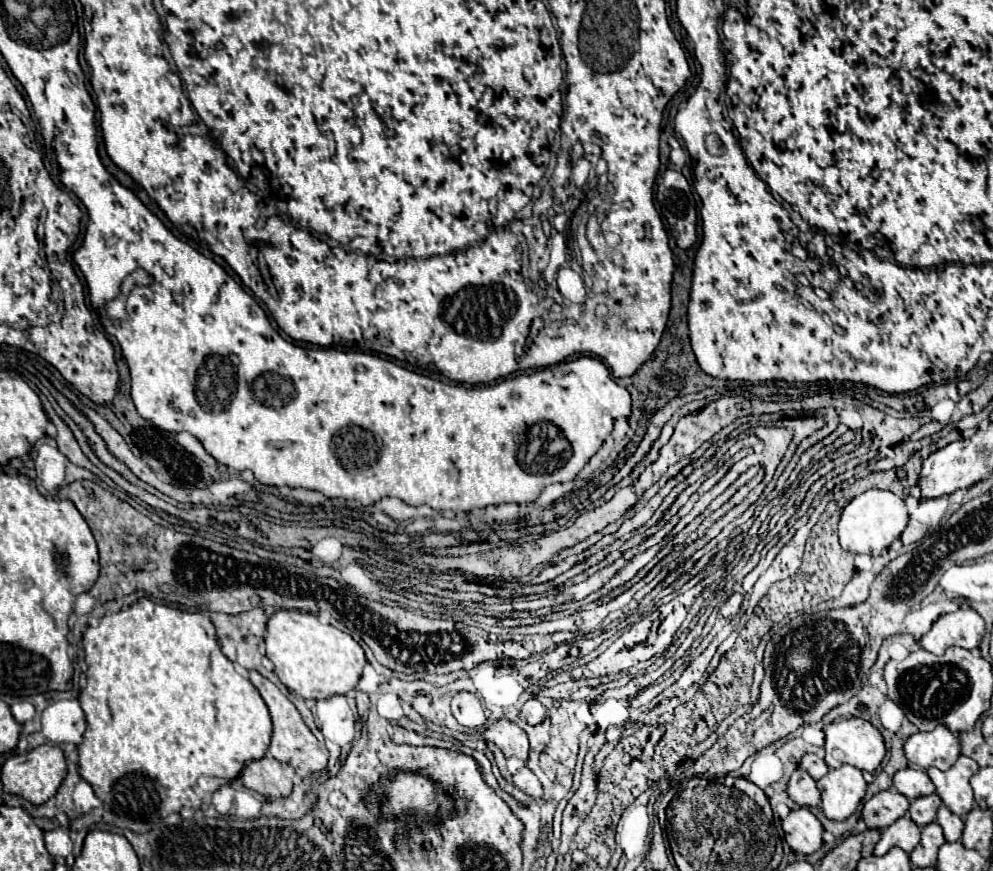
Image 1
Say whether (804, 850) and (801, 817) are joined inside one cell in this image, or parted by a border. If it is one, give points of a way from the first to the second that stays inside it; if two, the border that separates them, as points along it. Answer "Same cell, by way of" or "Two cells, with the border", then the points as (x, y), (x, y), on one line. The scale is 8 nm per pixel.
Same cell, by way of (802, 845)

